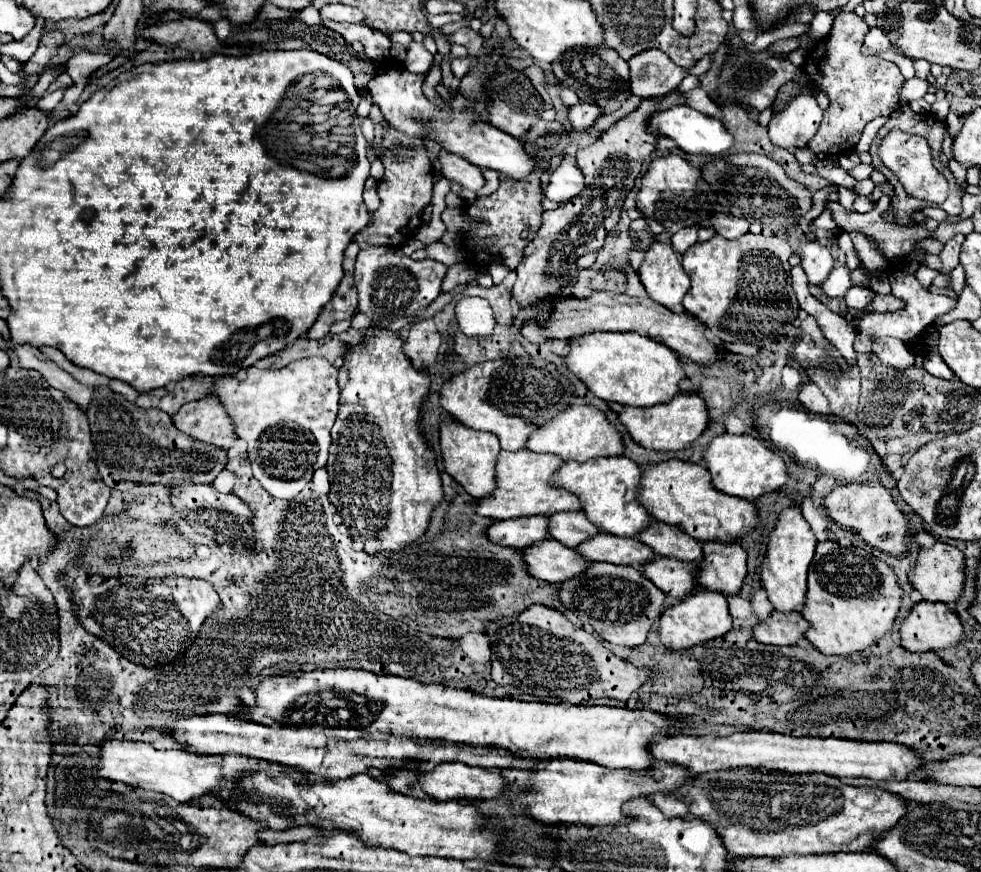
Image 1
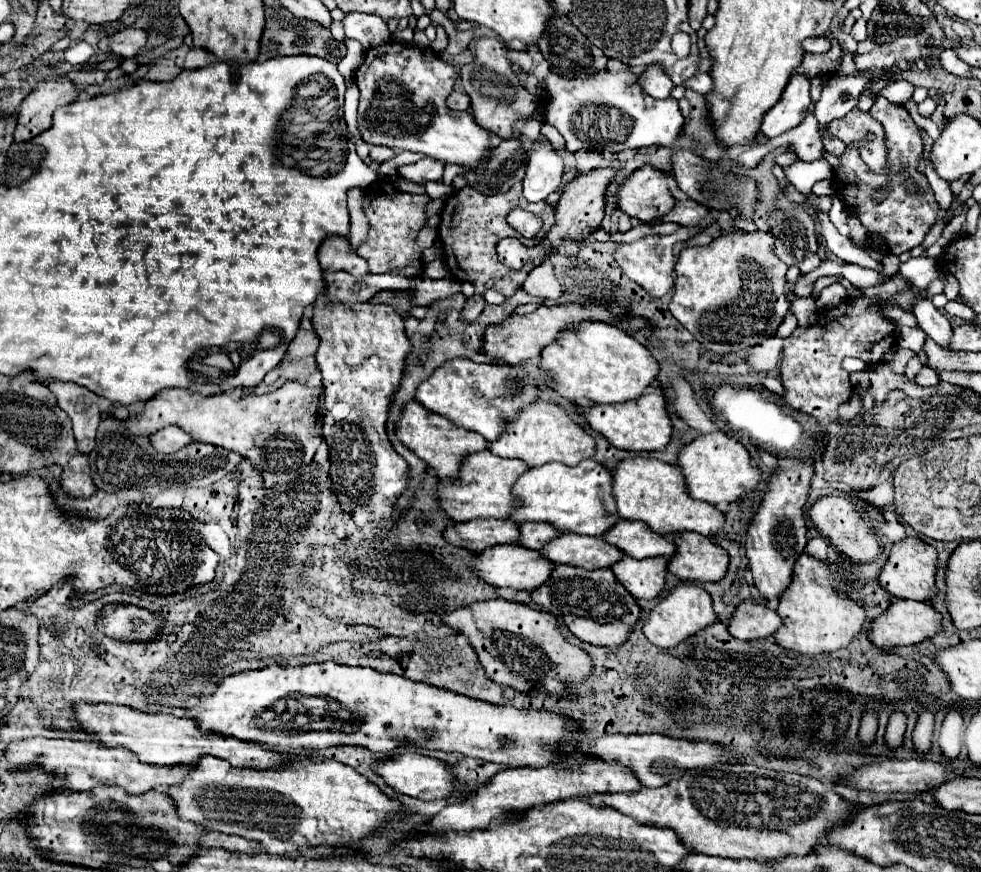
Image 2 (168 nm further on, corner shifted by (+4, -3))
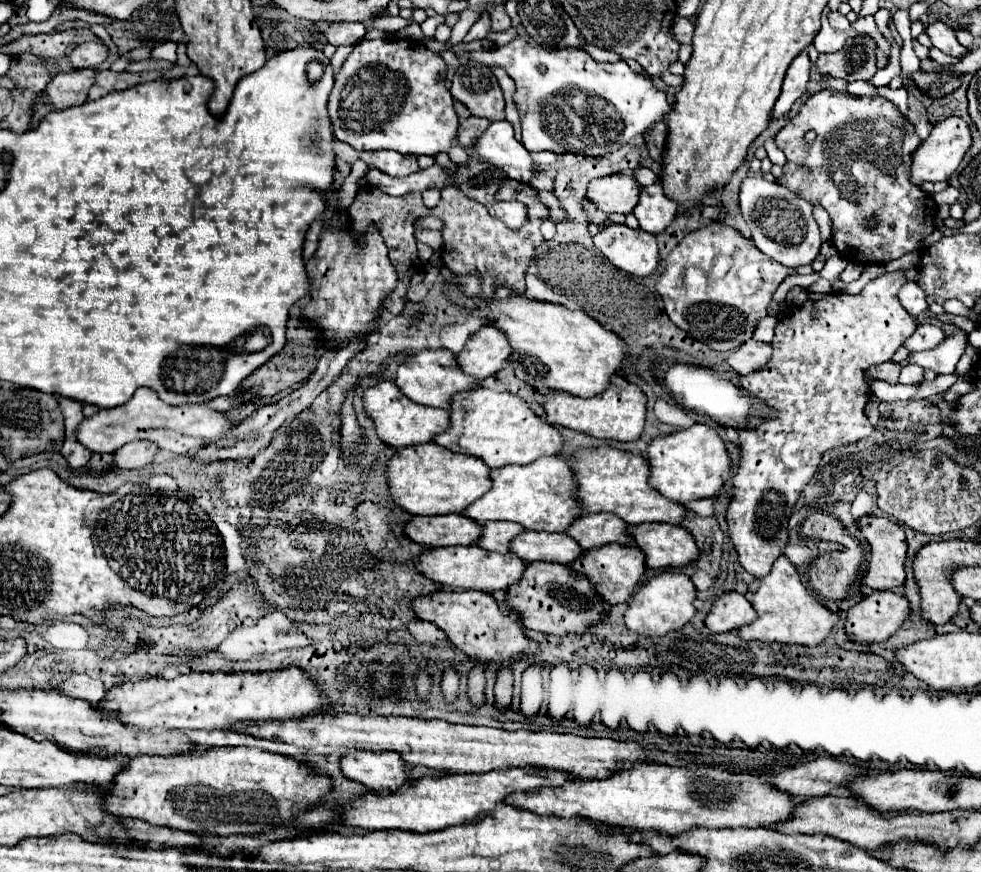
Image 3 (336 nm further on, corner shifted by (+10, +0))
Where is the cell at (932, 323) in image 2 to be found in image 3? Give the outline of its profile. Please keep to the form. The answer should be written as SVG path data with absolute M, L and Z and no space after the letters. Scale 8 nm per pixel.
M908 282L900 292L898 298L902 302L902 306L906 308L906 312L912 318L918 318L920 314L924 314L928 310L928 302L926 302L926 294L922 292L922 288L916 282Z

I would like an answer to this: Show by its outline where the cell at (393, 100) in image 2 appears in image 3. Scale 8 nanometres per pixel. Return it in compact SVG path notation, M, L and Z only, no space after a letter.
M386 38L386 40L362 40L354 46L346 58L342 72L336 78L334 90L330 94L328 112L334 126L336 140L350 144L356 150L396 150L400 154L428 154L436 156L440 152L450 152L458 138L458 114L452 106L452 96L442 74L448 70L440 54L428 50L418 40Z

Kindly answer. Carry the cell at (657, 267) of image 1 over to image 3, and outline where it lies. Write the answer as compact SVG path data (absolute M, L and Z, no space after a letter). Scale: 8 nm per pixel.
M610 224L594 236L596 248L624 272L644 278L658 270L656 236L644 230L632 230L626 224Z

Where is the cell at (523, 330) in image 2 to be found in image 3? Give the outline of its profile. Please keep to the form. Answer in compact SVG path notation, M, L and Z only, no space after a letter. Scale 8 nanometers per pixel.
M488 324L468 338L464 350L458 354L458 364L466 374L486 380L504 368L504 362L510 360L510 352L514 350L510 348L506 334Z

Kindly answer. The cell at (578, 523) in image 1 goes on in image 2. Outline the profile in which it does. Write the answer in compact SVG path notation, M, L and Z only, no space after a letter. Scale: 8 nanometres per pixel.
M520 523L518 525L520 537L516 541L516 545L522 545L526 549L540 549L544 547L544 543L548 543L548 539L556 537L558 531L552 531L552 527L544 527L544 523Z

